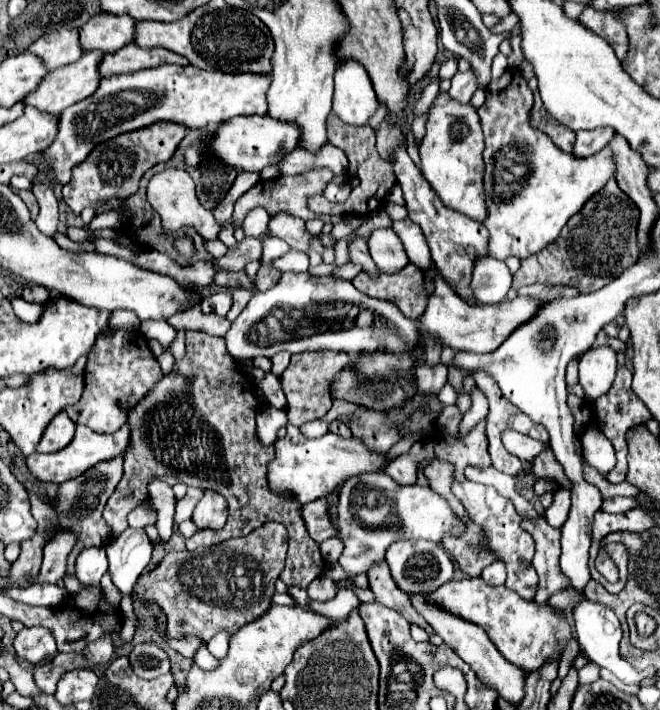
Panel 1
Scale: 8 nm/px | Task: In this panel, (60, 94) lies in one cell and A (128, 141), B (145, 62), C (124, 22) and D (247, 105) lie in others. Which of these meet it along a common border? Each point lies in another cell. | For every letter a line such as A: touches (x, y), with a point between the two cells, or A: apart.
A: apart
B: touches (99, 66)
C: touches (96, 50)
D: touches (84, 99)

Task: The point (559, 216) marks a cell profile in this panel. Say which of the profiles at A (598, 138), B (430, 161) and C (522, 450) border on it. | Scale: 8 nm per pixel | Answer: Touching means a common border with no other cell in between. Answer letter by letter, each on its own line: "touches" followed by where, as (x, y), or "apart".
A: touches (589, 156)
B: touches (484, 164)
C: apart

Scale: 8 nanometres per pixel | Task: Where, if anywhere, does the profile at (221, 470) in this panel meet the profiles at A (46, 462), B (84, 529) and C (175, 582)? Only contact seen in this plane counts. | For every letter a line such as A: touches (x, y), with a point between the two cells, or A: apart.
A: touches (129, 439)
B: touches (108, 499)
C: touches (247, 535)

